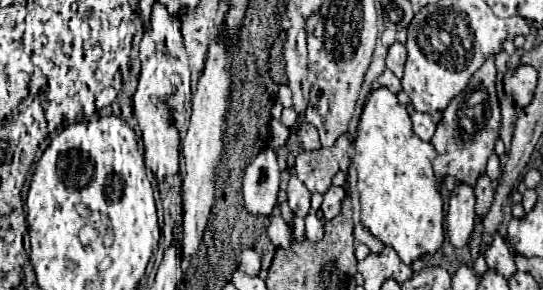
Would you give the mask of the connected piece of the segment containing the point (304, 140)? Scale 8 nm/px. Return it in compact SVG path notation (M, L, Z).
M303 124L301 130L297 132L299 140L301 140L301 146L303 150L317 150L321 144L319 144L319 134L317 134L317 128L313 128L311 124Z

